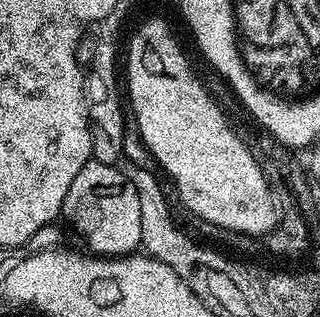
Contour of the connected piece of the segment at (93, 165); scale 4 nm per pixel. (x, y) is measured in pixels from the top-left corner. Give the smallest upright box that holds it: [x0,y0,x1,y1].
[62,159,141,256]

